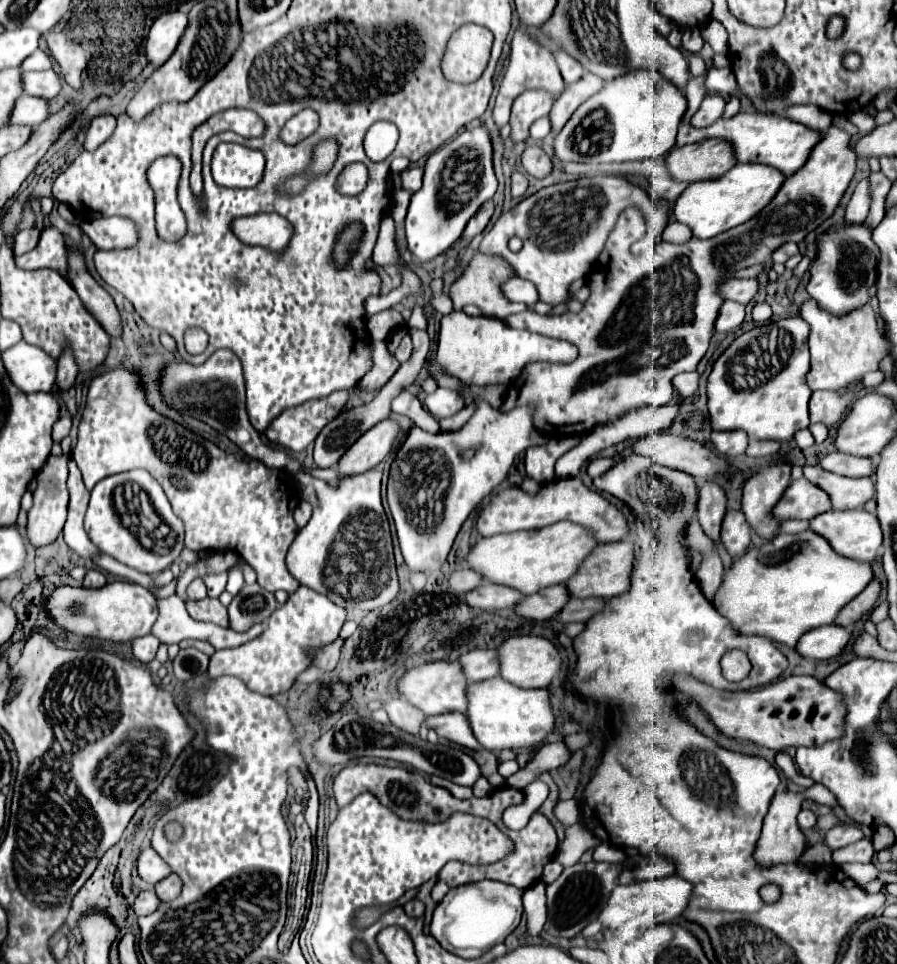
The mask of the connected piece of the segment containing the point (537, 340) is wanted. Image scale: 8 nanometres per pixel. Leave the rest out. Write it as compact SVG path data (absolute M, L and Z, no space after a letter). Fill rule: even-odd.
M451 312L441 318L437 354L429 358L427 372L431 378L439 374L455 376L465 384L509 384L529 362L568 363L578 356L578 350L565 340L553 340L527 330L515 330L503 320L487 316L472 317L464 312Z

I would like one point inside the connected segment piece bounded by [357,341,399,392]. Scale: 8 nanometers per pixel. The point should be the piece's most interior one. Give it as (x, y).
(385, 364)

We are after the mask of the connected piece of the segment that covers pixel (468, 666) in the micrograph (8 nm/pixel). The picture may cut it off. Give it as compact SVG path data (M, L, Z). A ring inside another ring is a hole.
M471 650L457 658L467 682L479 682L499 676L497 650Z

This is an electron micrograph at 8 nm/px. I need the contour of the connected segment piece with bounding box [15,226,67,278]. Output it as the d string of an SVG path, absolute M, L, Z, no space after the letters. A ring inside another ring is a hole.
M47 226L41 232L41 240L37 248L23 256L17 256L15 262L19 268L27 268L27 270L53 268L67 278L67 250L63 244L63 234L57 228Z

